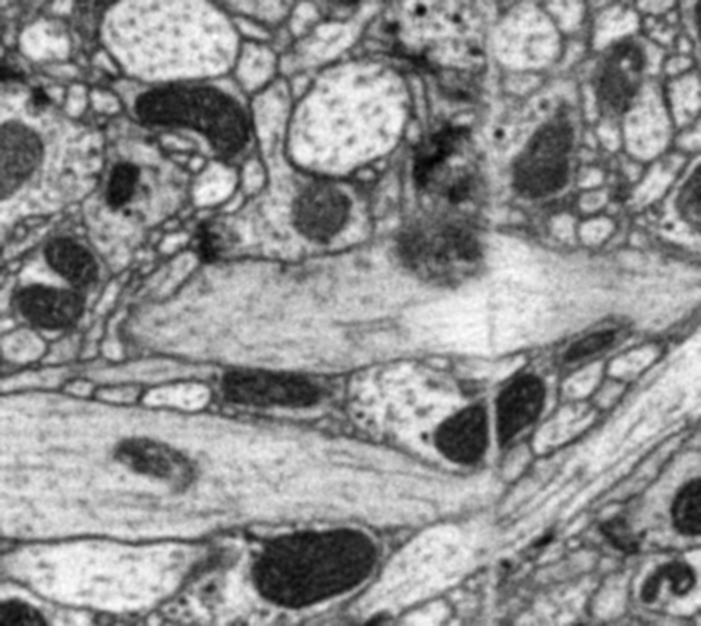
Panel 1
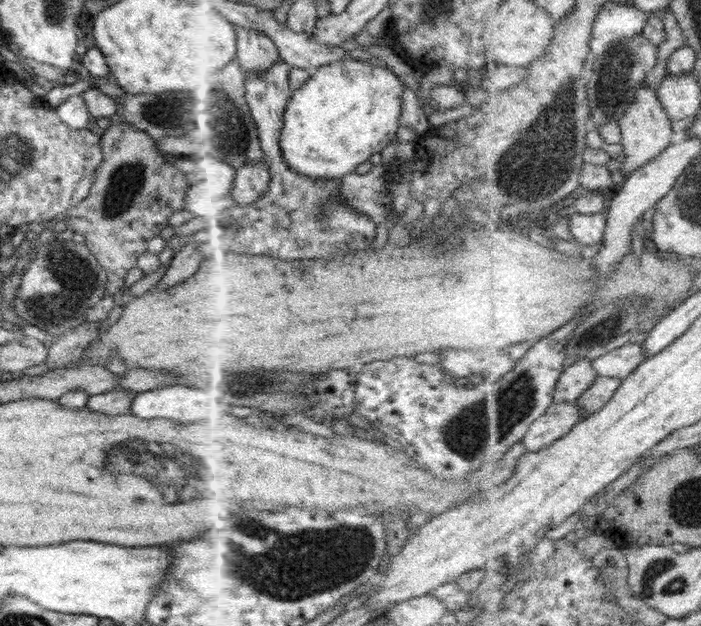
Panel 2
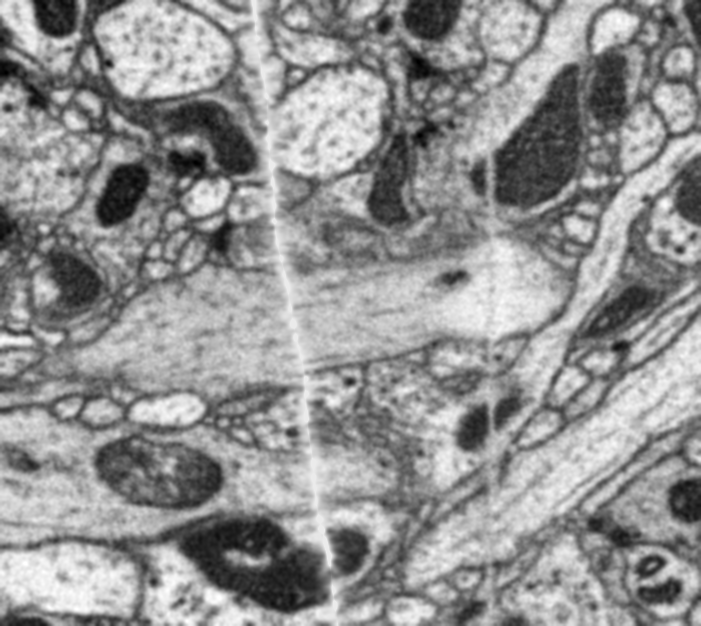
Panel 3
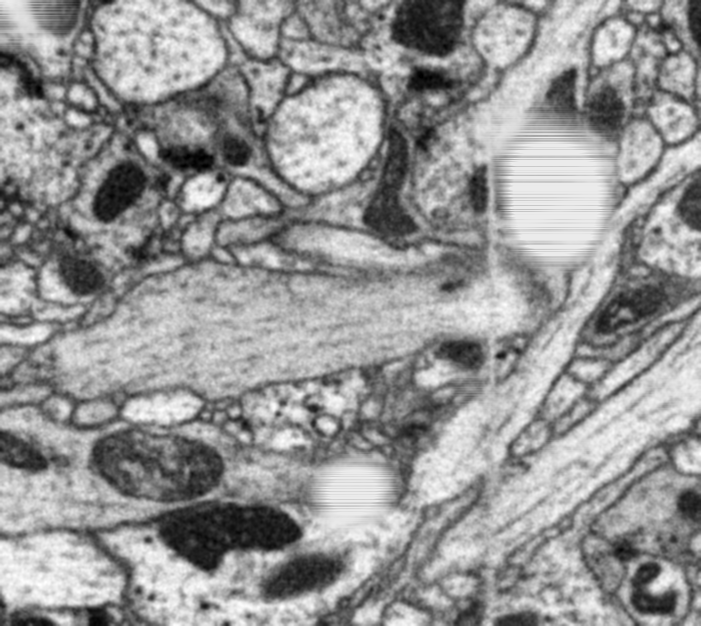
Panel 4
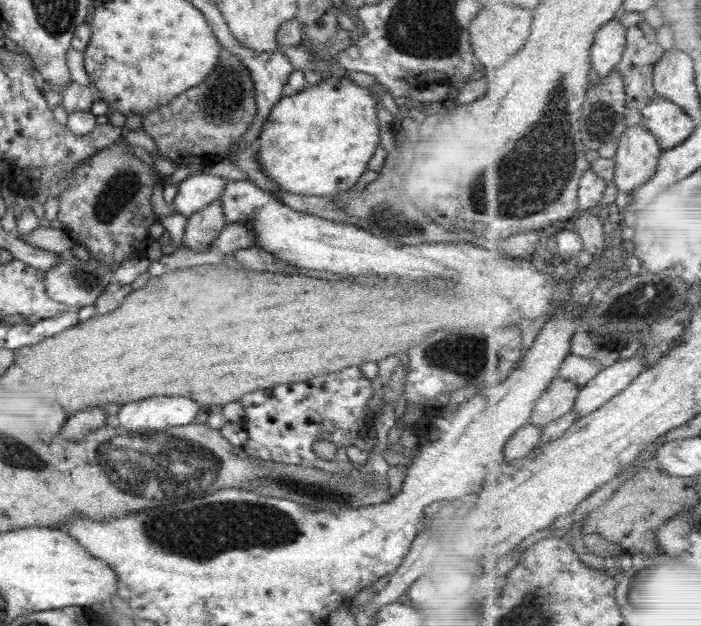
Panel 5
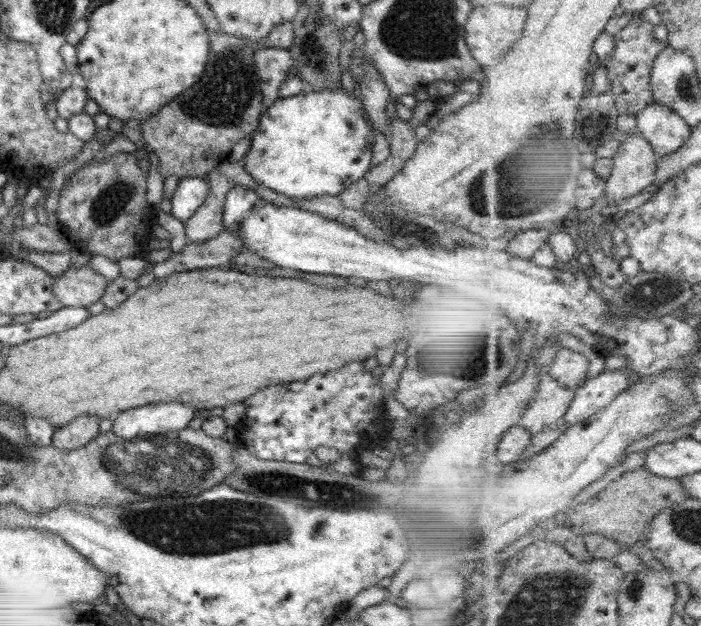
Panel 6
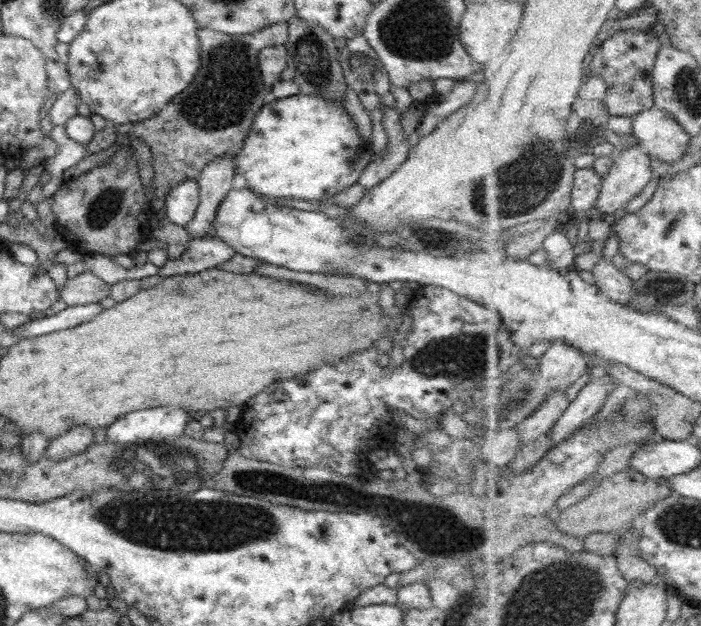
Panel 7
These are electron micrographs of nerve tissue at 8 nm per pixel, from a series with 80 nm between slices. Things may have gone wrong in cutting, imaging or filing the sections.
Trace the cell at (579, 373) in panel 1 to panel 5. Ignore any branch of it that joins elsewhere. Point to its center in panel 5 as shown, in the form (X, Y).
(561, 398)

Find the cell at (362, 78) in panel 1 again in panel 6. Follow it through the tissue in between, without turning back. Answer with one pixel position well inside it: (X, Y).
(308, 145)

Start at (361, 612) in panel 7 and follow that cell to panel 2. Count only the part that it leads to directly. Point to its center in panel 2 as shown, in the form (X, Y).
(424, 613)

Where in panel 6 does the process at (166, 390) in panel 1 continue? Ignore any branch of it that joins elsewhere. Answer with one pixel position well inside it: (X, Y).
(149, 422)

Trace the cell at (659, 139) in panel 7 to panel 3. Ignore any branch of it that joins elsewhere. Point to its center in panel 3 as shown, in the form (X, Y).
(677, 103)

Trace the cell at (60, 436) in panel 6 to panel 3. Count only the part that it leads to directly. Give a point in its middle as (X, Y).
(99, 411)

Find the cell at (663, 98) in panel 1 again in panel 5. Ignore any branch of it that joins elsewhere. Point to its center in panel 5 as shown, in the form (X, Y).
(640, 151)

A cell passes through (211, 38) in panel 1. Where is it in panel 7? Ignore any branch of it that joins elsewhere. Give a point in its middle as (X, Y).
(135, 52)

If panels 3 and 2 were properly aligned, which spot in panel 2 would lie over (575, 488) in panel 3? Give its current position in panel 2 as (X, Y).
(576, 490)

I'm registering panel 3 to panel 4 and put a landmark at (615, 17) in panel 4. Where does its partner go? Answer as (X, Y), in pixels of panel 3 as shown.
(614, 10)

